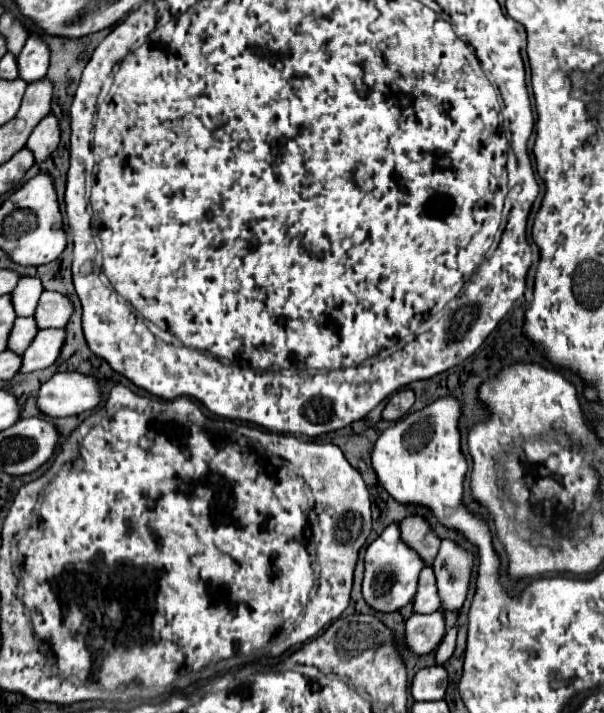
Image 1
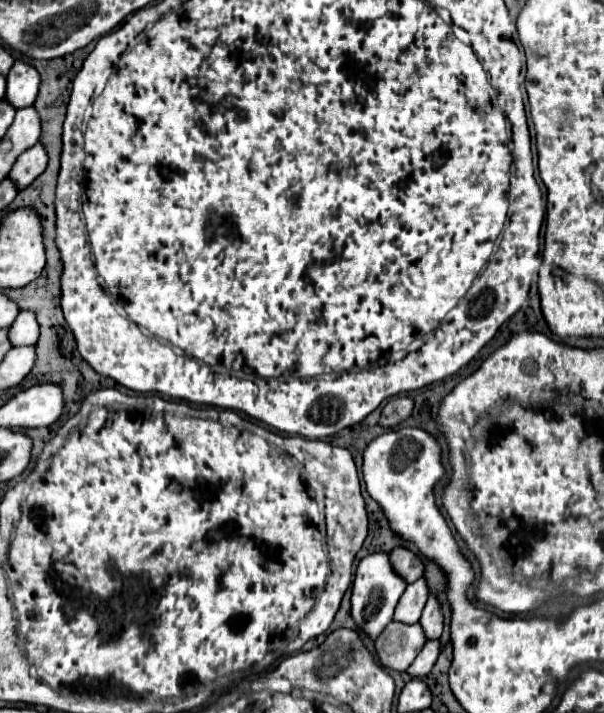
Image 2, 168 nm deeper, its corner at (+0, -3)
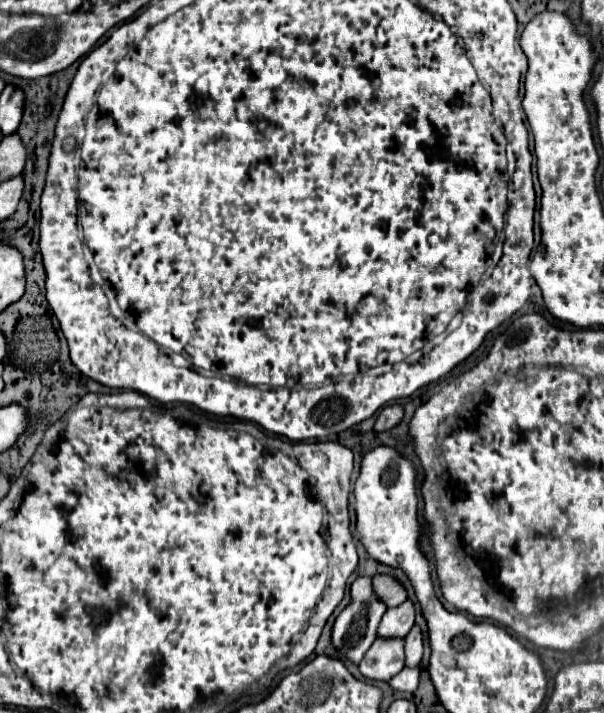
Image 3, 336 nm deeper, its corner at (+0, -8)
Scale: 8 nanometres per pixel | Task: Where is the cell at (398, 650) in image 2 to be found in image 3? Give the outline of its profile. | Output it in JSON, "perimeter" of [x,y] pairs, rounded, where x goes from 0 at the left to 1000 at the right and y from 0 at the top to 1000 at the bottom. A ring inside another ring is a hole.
{"perimeter":[[[624,895],[621,903],[608,912],[594,928],[594,940],[611,954],[647,954],[657,942],[667,940],[667,898],[634,898]]]}

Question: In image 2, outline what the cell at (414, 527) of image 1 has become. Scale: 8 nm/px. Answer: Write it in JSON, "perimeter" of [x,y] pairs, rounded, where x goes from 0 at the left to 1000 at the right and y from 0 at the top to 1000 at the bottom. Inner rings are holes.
{"perimeter":[[[651,770],[647,773],[647,790],[654,795],[654,801],[674,815],[674,818],[684,818],[690,815],[694,809],[700,809],[700,801],[704,801],[704,790],[694,778],[687,778],[684,773],[677,770]]]}

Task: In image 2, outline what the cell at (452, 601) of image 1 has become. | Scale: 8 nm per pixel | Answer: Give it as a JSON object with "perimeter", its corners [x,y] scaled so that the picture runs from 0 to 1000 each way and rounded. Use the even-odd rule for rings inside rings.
{"perimeter":[[[720,832],[710,835],[710,843],[700,854],[694,874],[700,877],[707,896],[727,896],[730,893],[733,879],[737,879],[737,865],[733,865],[733,854],[730,854],[730,846],[727,846]]]}

